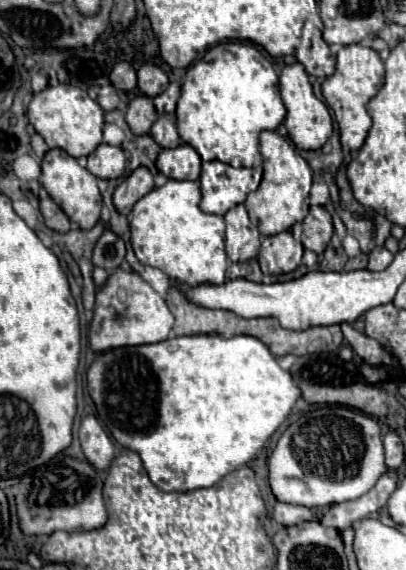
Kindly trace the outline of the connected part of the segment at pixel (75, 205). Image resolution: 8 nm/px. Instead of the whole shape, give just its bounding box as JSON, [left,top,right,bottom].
[40,149,102,229]

